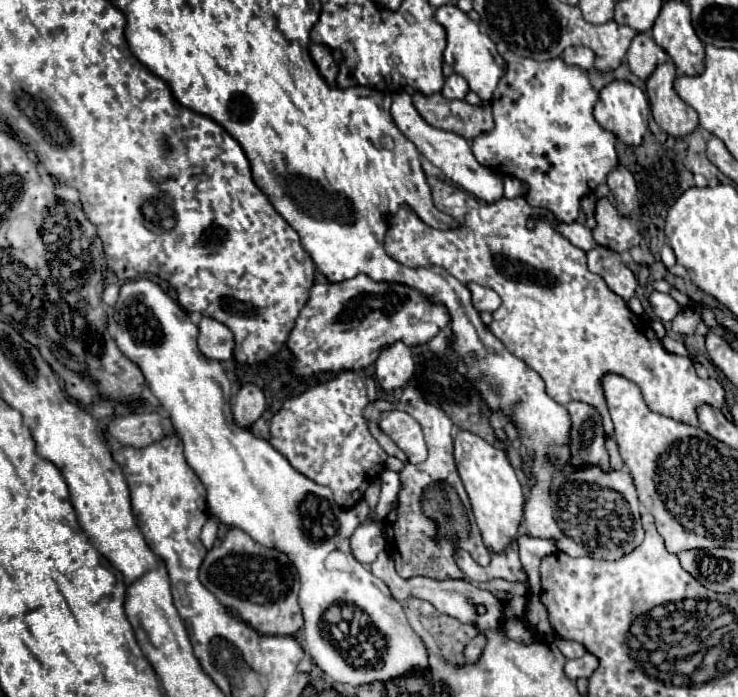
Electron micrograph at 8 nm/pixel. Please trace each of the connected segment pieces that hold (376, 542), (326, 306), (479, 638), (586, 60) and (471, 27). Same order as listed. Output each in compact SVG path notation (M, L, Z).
M378 523L360 525L350 537L352 555L362 565L370 565L384 547L386 547L386 537L384 537L382 525L378 525Z
M356 275L354 279L340 281L340 283L326 283L326 285L314 285L308 297L308 303L300 311L300 317L288 337L288 347L294 353L294 373L298 377L312 377L320 371L362 371L368 365L372 365L380 353L382 347L404 341L406 345L424 345L432 337L436 337L446 325L450 323L448 309L442 303L432 303L426 299L420 291L398 285L398 283L386 283L386 281L372 281L368 275Z
M478 633L478 635L476 635L476 637L466 645L464 657L466 657L468 663L478 661L478 657L480 657L480 653L482 653L482 649L484 649L484 643L486 643L486 637L484 637L482 633Z
M570 47L564 51L562 59L564 59L564 63L576 65L584 71L592 69L592 65L594 65L594 53L590 53L590 49L586 49L586 47Z
M452 3L436 9L436 21L446 29L448 45L444 51L444 61L454 69L454 73L462 75L468 81L470 91L474 91L482 101L490 101L498 81L502 79L502 75L506 71L506 63L500 57L500 53L496 51L496 45L490 41L488 35L480 33L478 23L474 23L464 11L460 11Z

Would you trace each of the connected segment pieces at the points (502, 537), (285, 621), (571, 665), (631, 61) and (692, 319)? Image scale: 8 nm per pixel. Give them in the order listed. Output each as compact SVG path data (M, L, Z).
M464 429L454 431L454 461L460 479L466 487L466 493L470 497L472 513L484 537L484 545L500 553L510 545L512 537L518 535L518 527L524 511L524 491L516 477L516 471L510 465L504 449L498 449L488 441L484 441L482 437Z
M230 529L220 547L212 547L200 565L200 583L214 597L252 629L264 635L294 635L302 625L298 607L298 573L292 561L276 551L256 543L240 529Z
M586 653L584 657L580 657L580 659L572 659L572 661L568 661L566 663L566 667L564 667L564 671L566 671L566 675L568 675L568 679L578 679L578 677L590 677L592 673L594 673L594 669L598 667L598 659L592 655L592 653Z
M646 33L634 37L626 55L630 71L642 81L646 81L652 75L652 71L658 67L658 63L664 63L666 59L668 57L664 55L664 51Z
M682 309L674 319L672 319L672 331L680 333L680 335L692 335L696 331L696 325L700 323L700 317L690 311L690 309Z

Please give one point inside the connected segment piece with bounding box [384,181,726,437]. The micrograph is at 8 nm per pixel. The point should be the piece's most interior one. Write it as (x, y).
(561, 319)

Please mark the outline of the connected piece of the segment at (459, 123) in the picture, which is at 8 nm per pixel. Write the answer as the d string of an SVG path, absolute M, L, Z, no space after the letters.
M414 93L414 107L428 125L455 132L470 141L494 127L489 102L473 106L465 101L448 100L440 93L430 97Z

